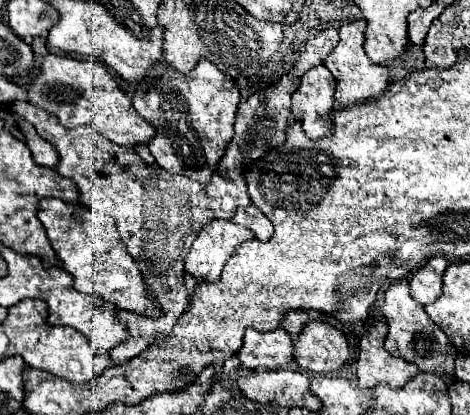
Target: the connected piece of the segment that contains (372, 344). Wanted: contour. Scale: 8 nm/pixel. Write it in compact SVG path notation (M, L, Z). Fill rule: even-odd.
M376 328L368 330L360 338L360 356L356 362L356 376L362 388L372 388L378 382L388 382L392 388L402 388L418 368L406 364L402 358L394 358L384 348L384 332Z

